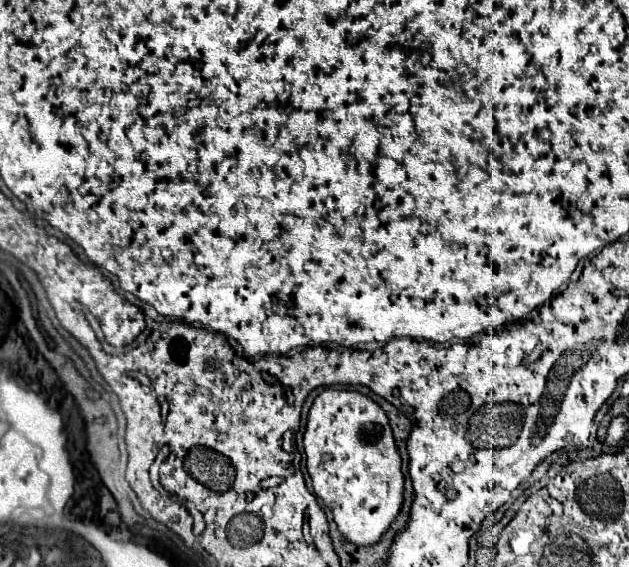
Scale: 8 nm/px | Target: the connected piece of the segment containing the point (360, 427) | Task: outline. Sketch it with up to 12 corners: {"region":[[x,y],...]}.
{"region":[[324,390],[304,432],[312,488],[354,544],[402,506],[384,410]]}

